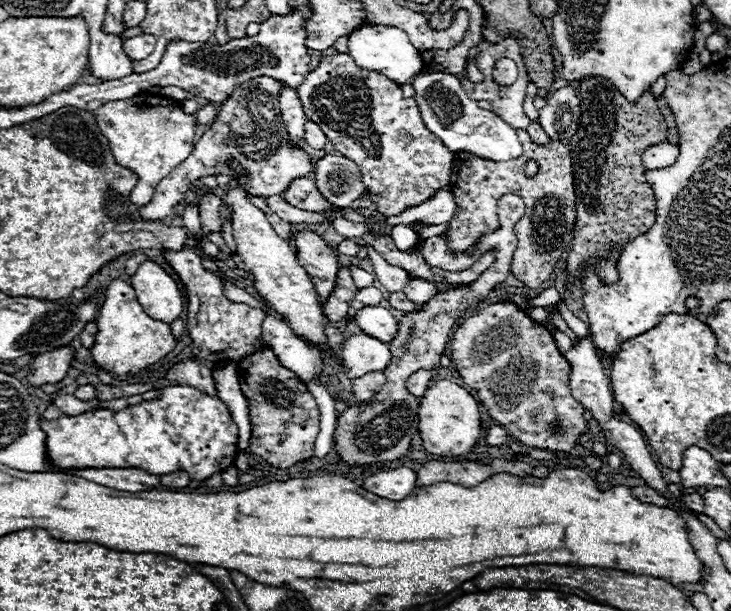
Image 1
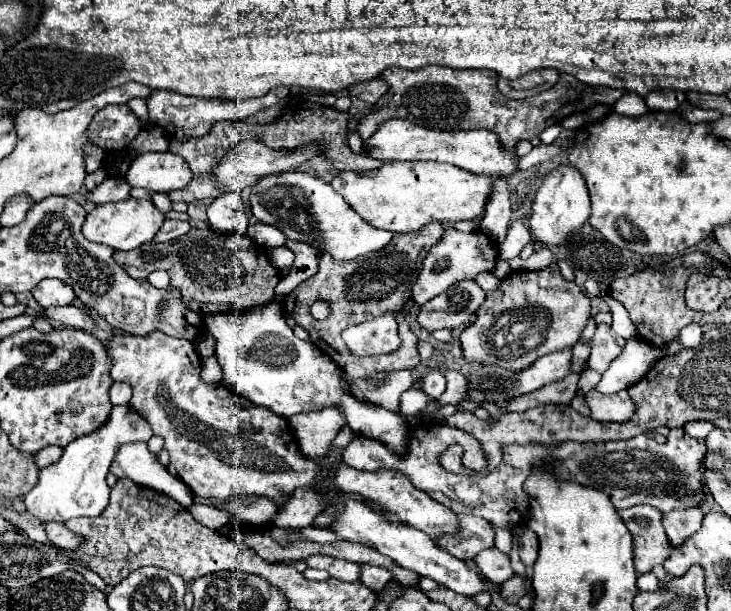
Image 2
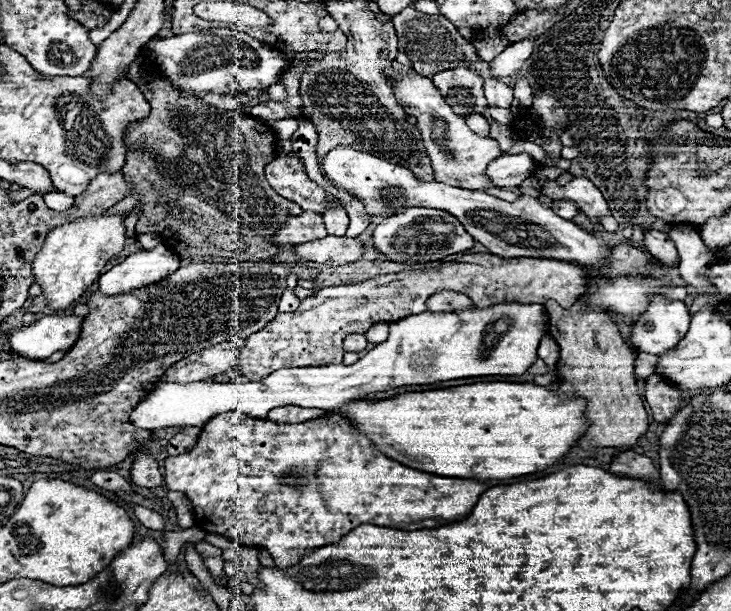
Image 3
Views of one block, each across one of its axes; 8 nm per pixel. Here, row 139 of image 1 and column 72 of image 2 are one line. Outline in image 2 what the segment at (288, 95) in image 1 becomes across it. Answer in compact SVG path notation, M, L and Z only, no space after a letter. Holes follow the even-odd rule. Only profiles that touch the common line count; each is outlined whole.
M44 280L32 290L32 294L42 308L66 306L66 304L72 304L76 300L74 290L60 280Z

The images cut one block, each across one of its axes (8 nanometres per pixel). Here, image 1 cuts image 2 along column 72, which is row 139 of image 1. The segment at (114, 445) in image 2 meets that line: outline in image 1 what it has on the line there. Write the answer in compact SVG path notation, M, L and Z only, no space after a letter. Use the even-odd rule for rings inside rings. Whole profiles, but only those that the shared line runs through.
M422 72L412 80L414 100L422 114L426 128L438 136L444 146L452 152L470 152L488 160L514 160L522 156L522 144L516 138L516 130L500 120L494 112L478 108L470 100L454 74L444 72Z

